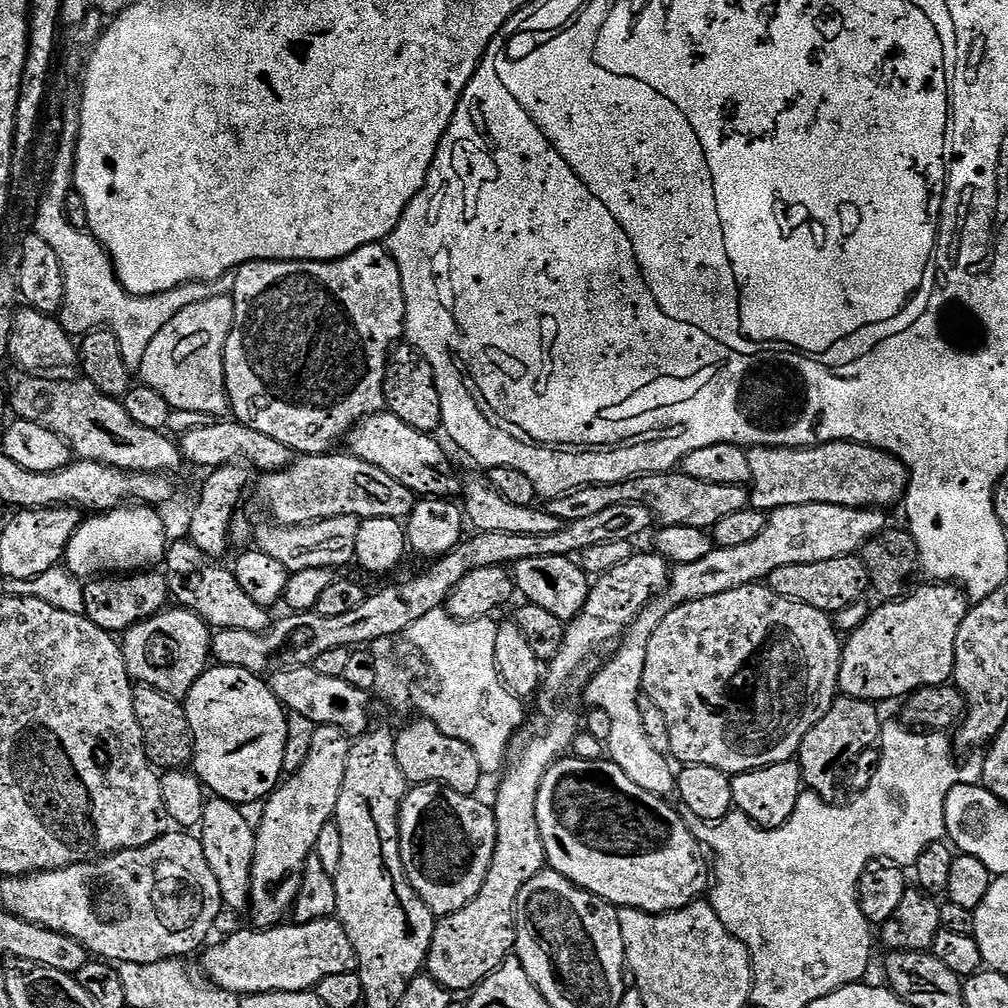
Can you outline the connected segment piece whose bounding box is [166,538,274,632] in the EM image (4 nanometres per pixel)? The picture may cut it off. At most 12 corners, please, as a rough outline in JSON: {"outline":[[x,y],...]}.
{"outline":[[191,539],[169,543],[171,599],[209,629],[266,632],[273,613]]}

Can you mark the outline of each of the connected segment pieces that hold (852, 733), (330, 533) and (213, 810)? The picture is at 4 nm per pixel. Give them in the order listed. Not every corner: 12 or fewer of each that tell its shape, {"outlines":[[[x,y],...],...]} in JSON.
{"outlines":[[[837,695],[802,738],[805,787],[828,803],[840,771],[882,736],[870,700]],[[358,516],[268,522],[255,547],[289,573],[355,561]],[[212,798],[198,839],[225,909],[248,908],[256,829]]]}

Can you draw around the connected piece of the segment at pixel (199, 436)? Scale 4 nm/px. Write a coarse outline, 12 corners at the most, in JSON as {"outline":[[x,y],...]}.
{"outline":[[235,418],[179,437],[180,455],[203,470],[241,460],[257,473],[289,468],[282,442]]}

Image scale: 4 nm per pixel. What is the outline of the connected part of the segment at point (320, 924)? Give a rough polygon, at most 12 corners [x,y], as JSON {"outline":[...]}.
{"outline":[[335,918],[236,932],[202,971],[245,997],[357,971]]}

